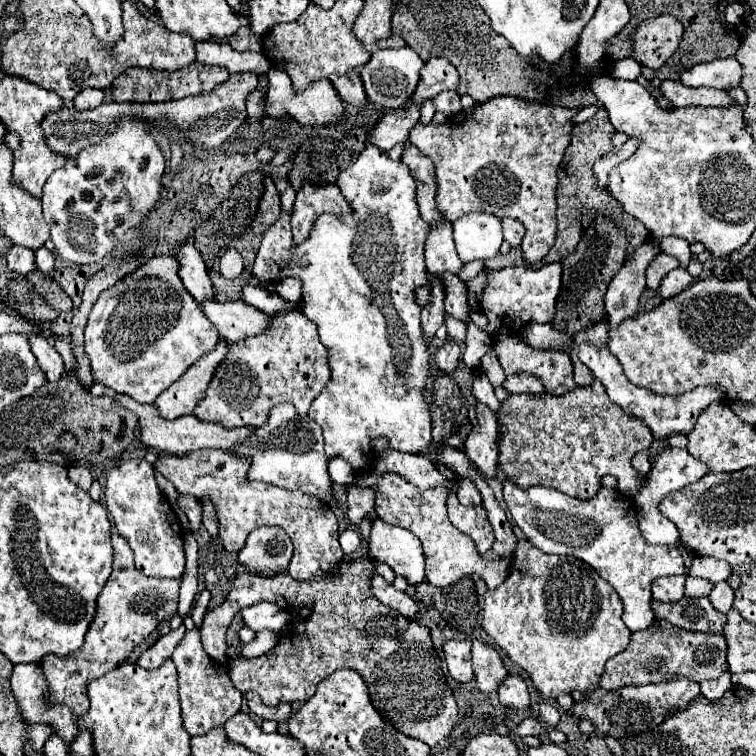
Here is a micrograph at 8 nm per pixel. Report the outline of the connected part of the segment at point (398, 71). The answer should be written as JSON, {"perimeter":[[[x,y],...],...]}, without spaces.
{"perimeter":[[[410,47],[378,49],[378,51],[374,51],[370,61],[360,71],[368,99],[374,105],[380,105],[380,107],[386,107],[386,109],[400,109],[400,107],[404,107],[410,101],[410,97],[414,95],[416,87],[418,87],[422,67],[424,67],[424,61]]]}

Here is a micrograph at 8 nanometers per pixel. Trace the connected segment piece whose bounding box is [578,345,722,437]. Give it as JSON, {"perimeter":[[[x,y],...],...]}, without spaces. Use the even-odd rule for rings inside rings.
{"perimeter":[[[582,345],[578,355],[580,355],[582,363],[586,363],[586,367],[596,375],[596,379],[602,381],[610,401],[620,405],[628,415],[634,415],[634,417],[642,419],[650,427],[654,437],[668,437],[668,435],[674,435],[674,433],[688,433],[690,427],[694,427],[694,421],[698,419],[702,409],[706,409],[710,403],[720,403],[722,401],[722,391],[718,391],[718,387],[696,387],[694,391],[688,391],[686,395],[654,395],[654,391],[646,391],[644,387],[632,385],[626,379],[624,371],[622,371],[622,365],[618,363],[618,359],[608,349]]]}

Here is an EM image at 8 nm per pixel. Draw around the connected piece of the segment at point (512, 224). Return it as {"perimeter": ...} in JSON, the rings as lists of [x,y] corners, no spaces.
{"perimeter":[[[502,219],[502,229],[504,229],[504,241],[510,247],[518,247],[524,237],[524,227],[516,219]]]}

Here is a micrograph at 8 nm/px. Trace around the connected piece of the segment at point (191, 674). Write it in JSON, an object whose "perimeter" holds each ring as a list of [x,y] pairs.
{"perimeter":[[[186,631],[184,639],[174,649],[172,661],[178,669],[178,685],[180,685],[180,705],[182,705],[182,721],[184,729],[190,737],[204,735],[214,727],[224,725],[230,717],[240,711],[242,693],[232,685],[226,665],[210,659],[200,643],[198,631]]]}

